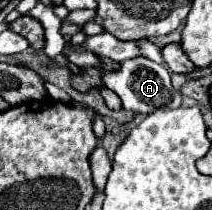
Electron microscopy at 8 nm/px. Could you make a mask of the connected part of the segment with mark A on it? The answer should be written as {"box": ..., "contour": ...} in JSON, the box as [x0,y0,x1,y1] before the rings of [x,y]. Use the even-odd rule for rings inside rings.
{"box":[105,57,181,115],"contour":[[[145,57],[123,61],[119,71],[111,71],[105,75],[105,87],[119,95],[119,99],[123,101],[123,109],[133,111],[133,113],[149,115],[157,109],[175,109],[181,105],[181,95],[179,91],[173,89],[167,67]]]}

